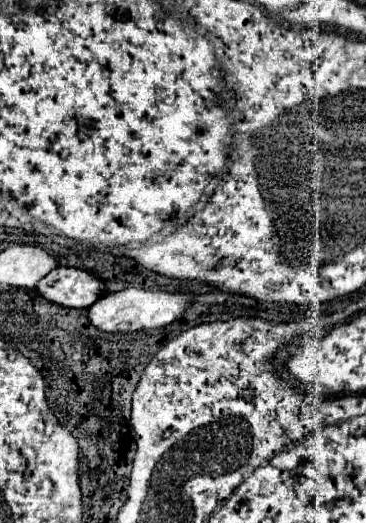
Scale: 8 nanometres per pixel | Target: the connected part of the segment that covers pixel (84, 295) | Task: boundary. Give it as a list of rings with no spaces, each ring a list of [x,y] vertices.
[[[56,267],[34,287],[36,295],[68,309],[88,309],[104,291],[104,281],[84,269]]]

